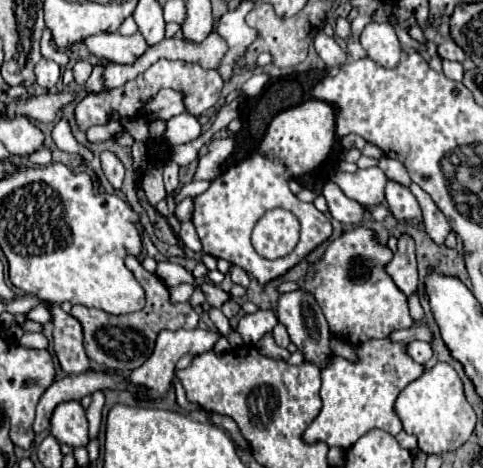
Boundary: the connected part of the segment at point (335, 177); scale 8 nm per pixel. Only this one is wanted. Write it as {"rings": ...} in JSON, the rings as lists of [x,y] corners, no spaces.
{"rings":[[[366,168],[356,170],[354,174],[336,172],[330,176],[330,182],[362,206],[378,206],[384,202],[384,186],[388,178],[380,168]]]}

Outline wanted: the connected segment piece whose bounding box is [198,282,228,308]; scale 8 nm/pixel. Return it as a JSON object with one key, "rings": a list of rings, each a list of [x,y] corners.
{"rings":[[[204,282],[204,284],[200,284],[198,288],[204,292],[206,302],[208,302],[210,306],[214,306],[214,308],[220,308],[220,306],[228,300],[228,294],[226,294],[224,290],[216,288],[212,282]]]}

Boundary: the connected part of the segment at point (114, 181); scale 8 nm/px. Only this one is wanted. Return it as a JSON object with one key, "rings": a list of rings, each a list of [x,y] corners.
{"rings":[[[104,150],[100,154],[100,160],[102,160],[102,172],[104,172],[104,176],[114,186],[114,190],[120,190],[122,180],[124,180],[124,166],[122,166],[120,158],[116,154]]]}

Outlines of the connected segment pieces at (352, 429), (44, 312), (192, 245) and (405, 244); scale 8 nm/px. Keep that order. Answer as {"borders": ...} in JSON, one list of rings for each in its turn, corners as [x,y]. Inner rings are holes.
{"borders":[[[[390,336],[356,344],[354,352],[358,356],[358,362],[350,362],[334,354],[330,358],[330,364],[322,368],[320,398],[324,406],[314,422],[306,428],[306,442],[322,440],[328,446],[338,446],[346,450],[362,434],[366,434],[366,430],[380,428],[394,436],[402,430],[402,422],[394,412],[394,402],[412,380],[424,374],[424,364],[412,360],[406,342],[392,342]]],[[[38,305],[26,314],[26,318],[41,323],[42,325],[51,321],[49,311],[42,305]]],[[[188,220],[188,222],[182,222],[182,230],[180,230],[180,238],[182,238],[182,242],[190,248],[190,250],[194,250],[194,252],[202,252],[202,244],[200,244],[200,238],[198,238],[198,234],[196,234],[196,228],[194,228],[194,224]]],[[[400,234],[398,238],[398,250],[390,264],[386,266],[388,274],[394,278],[396,286],[410,296],[414,290],[418,290],[418,272],[416,272],[416,254],[414,254],[414,238],[410,234]]]]}

